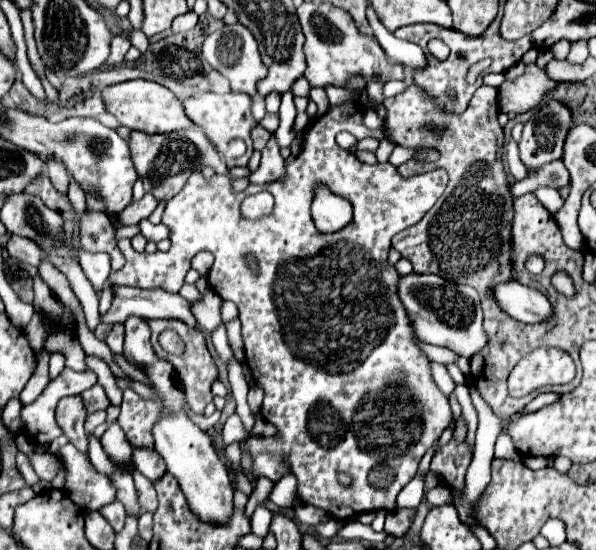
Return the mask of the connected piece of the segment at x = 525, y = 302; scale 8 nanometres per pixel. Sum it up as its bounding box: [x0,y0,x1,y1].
[495,282,551,324]

